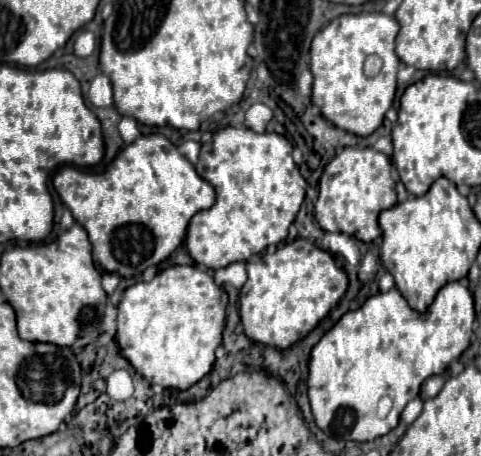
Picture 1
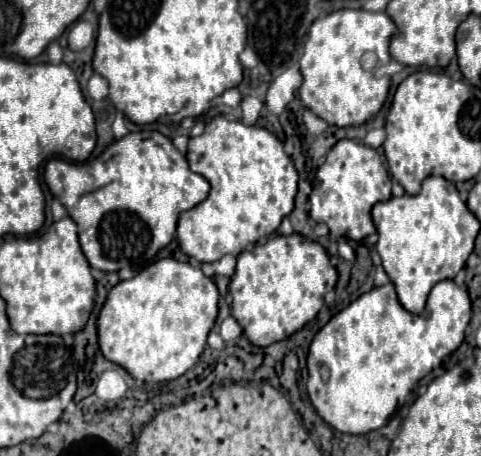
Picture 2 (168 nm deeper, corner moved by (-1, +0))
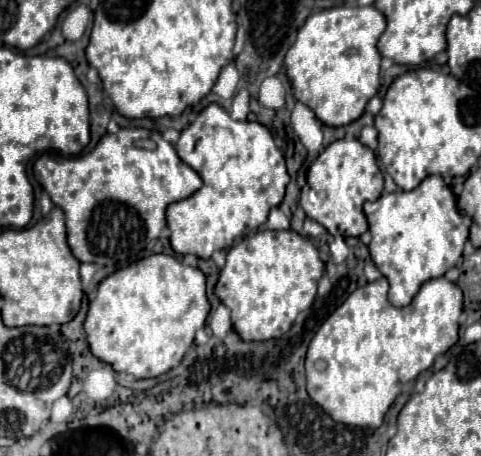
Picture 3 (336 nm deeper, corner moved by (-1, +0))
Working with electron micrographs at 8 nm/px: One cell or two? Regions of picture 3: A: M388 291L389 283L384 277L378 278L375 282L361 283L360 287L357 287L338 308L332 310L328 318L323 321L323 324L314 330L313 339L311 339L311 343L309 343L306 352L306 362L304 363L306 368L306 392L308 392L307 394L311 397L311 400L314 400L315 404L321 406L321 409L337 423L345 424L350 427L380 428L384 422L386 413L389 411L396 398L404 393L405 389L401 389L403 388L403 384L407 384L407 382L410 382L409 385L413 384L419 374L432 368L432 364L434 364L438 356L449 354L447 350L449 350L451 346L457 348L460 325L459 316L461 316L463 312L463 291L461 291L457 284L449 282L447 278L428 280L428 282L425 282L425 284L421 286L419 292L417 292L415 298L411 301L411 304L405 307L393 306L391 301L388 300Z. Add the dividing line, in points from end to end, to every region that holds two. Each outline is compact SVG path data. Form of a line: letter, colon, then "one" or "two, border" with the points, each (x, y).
A: one

